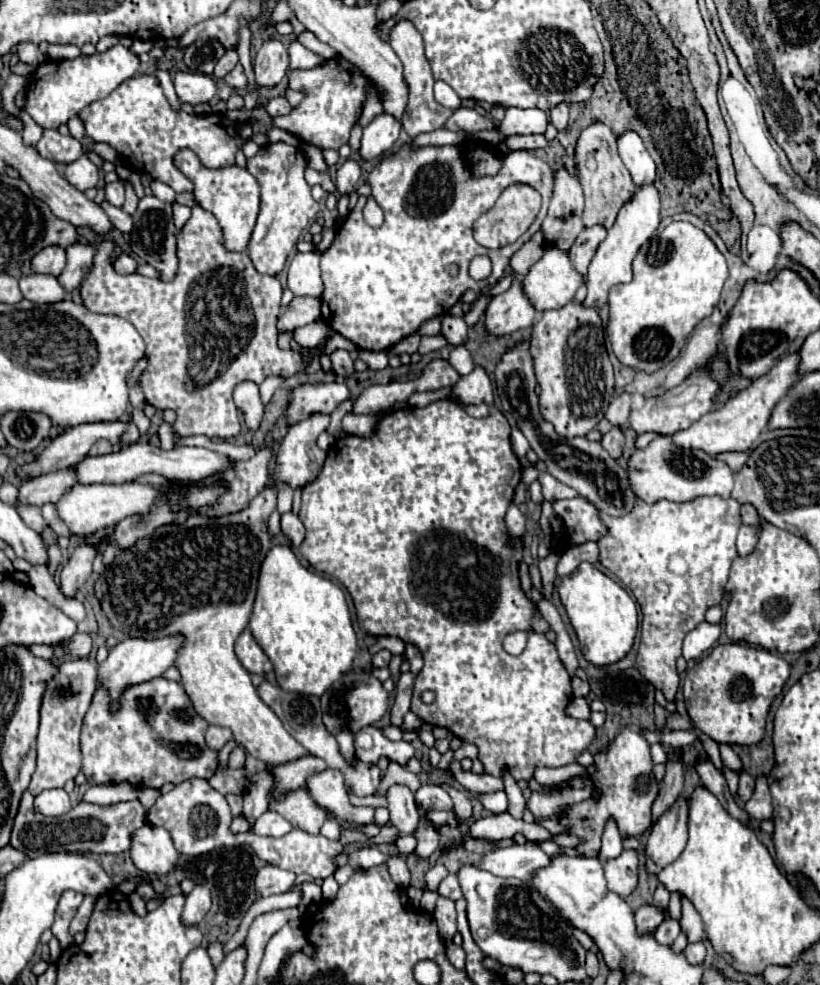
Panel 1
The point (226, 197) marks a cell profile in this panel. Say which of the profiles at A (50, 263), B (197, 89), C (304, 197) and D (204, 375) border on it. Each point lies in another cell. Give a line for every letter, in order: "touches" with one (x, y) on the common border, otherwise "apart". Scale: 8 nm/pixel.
A: apart
B: apart
C: touches (258, 206)
D: touches (221, 230)

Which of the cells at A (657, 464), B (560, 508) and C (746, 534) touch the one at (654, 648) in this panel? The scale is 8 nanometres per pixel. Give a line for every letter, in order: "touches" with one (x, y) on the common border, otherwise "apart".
A: touches (682, 502)
B: touches (605, 524)
C: touches (736, 540)

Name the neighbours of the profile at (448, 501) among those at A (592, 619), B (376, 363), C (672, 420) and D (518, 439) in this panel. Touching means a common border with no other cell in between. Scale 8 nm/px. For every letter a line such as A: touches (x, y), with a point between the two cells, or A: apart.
A: apart
B: apart
C: apart
D: touches (511, 445)

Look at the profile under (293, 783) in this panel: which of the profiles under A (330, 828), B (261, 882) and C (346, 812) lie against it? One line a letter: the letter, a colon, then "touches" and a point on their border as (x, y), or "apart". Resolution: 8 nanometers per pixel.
A: apart
B: apart
C: touches (312, 775)

